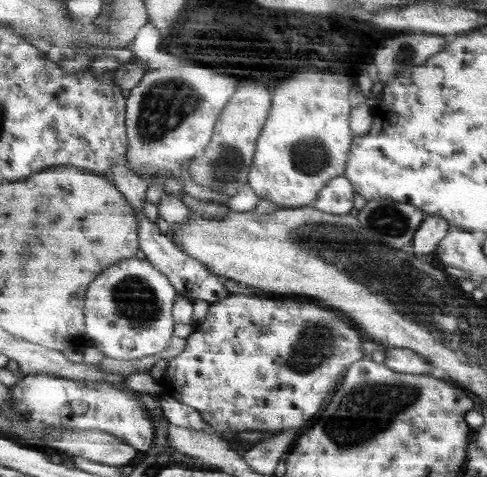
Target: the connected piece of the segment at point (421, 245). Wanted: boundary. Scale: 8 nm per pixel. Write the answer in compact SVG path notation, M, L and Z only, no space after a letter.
M427 214L422 226L416 231L411 252L419 257L436 256L440 243L447 237L451 224L440 216Z

